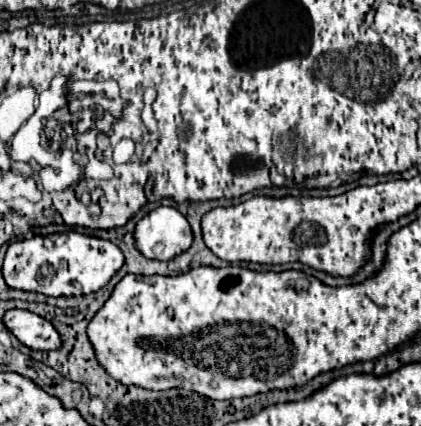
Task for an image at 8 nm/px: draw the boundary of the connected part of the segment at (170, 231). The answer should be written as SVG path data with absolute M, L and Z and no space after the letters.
M160 205L136 223L134 241L144 257L170 261L192 245L192 229L178 209Z

